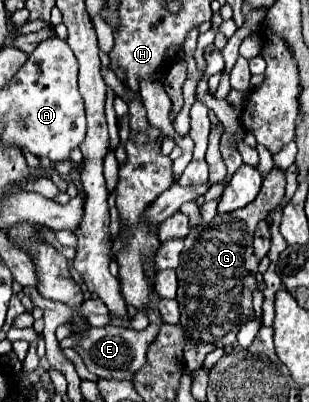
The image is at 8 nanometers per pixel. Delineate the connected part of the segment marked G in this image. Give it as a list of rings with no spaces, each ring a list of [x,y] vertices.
[[[272,168],[262,182],[256,200],[240,210],[216,214],[210,224],[198,224],[184,238],[180,266],[176,268],[180,290],[180,326],[184,330],[184,362],[190,372],[198,370],[204,356],[216,348],[230,350],[236,344],[236,334],[242,324],[254,318],[252,292],[256,290],[256,274],[260,260],[254,254],[254,234],[258,222],[268,216],[284,198],[286,172]]]

